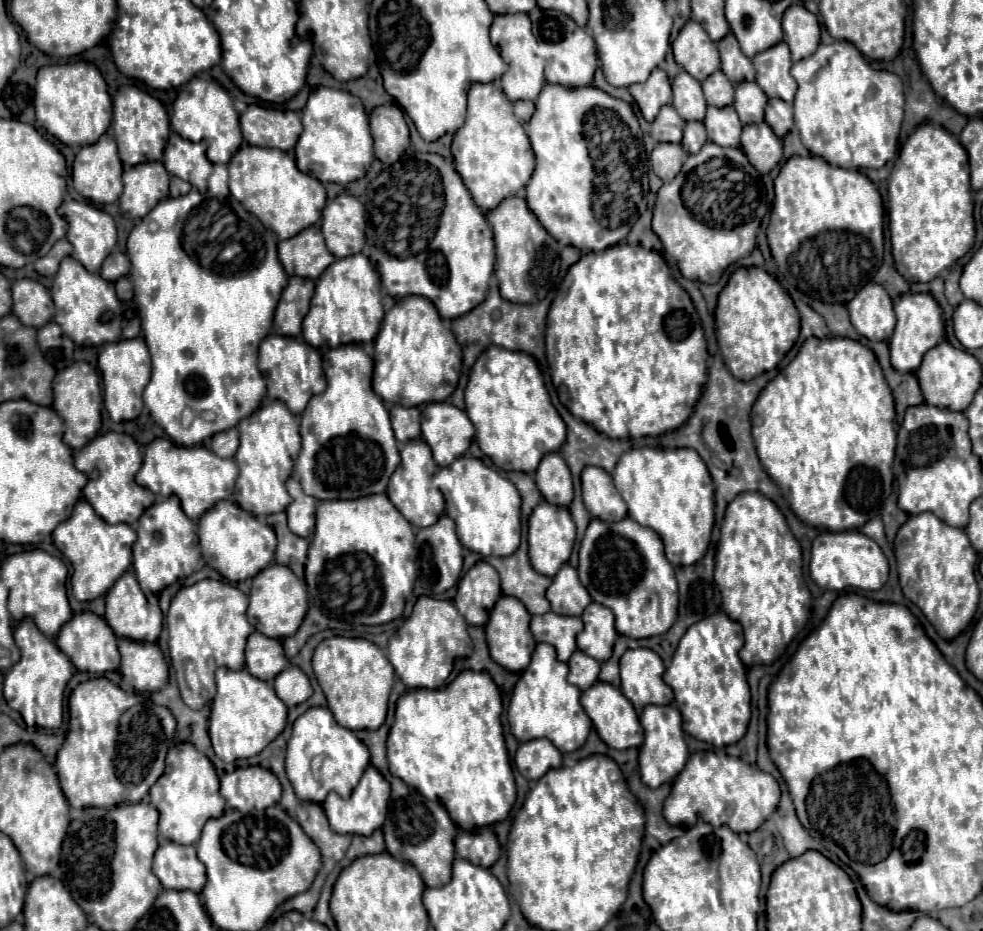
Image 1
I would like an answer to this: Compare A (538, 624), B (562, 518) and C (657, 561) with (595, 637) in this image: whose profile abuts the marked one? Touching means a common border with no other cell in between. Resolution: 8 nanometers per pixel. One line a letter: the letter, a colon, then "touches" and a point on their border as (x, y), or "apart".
A: touches (579, 633)
B: apart
C: touches (612, 613)

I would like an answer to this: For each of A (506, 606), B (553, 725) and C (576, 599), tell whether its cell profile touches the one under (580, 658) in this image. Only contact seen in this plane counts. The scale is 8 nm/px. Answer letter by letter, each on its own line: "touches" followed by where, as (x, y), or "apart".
A: apart
B: touches (569, 681)
C: apart

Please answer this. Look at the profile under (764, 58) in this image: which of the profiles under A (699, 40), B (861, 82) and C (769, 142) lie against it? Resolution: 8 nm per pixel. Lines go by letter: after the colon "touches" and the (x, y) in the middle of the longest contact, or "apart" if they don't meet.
A: apart
B: touches (794, 79)
C: apart

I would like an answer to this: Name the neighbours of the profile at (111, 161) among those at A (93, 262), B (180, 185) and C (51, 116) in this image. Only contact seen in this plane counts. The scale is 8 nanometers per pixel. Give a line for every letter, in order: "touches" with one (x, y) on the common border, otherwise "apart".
A: touches (90, 202)
B: apart
C: touches (93, 143)

